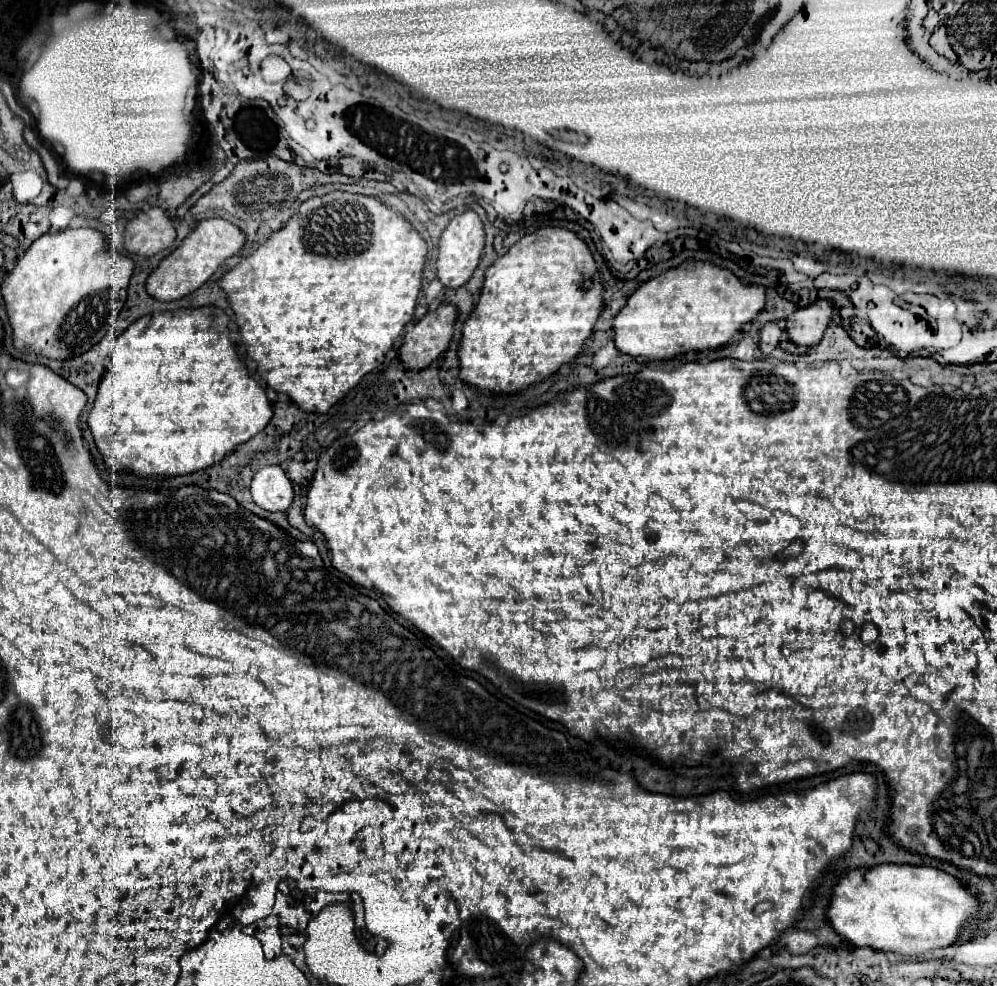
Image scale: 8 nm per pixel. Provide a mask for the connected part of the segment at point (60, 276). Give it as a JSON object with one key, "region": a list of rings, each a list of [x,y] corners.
{"region":[[[67,228],[55,234],[43,234],[25,250],[1,286],[5,310],[13,328],[13,346],[19,352],[33,352],[53,360],[67,360],[85,354],[109,334],[117,314],[125,304],[131,274],[133,260],[125,254],[111,252],[107,248],[105,236],[93,228]]]}

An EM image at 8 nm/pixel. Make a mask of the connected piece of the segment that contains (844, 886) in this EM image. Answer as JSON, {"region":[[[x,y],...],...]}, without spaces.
{"region":[[[879,864],[873,868],[851,868],[839,876],[831,890],[825,920],[853,946],[917,956],[955,944],[961,924],[977,910],[977,896],[943,870],[911,864]]]}

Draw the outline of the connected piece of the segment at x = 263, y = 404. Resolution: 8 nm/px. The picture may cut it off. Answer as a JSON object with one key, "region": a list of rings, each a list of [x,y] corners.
{"region":[[[203,306],[203,308],[185,308],[185,310],[175,310],[175,312],[153,312],[149,316],[143,316],[135,320],[119,338],[113,340],[113,354],[111,354],[111,368],[107,370],[107,376],[99,384],[99,394],[95,398],[95,404],[89,412],[87,424],[93,434],[93,440],[99,448],[106,467],[113,472],[113,484],[120,481],[119,473],[122,470],[131,472],[133,476],[183,476],[191,474],[203,468],[209,468],[217,462],[221,462],[227,454],[231,454],[237,446],[245,444],[251,440],[255,434],[259,434],[271,420],[271,402],[265,396],[263,388],[249,376],[247,368],[241,364],[241,360],[235,354],[235,346],[229,340],[229,330],[227,330],[229,318],[223,310],[215,306]]]}

